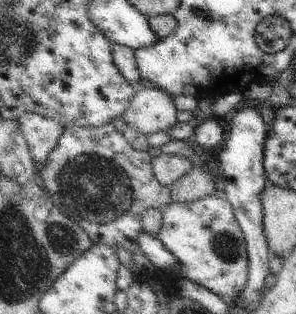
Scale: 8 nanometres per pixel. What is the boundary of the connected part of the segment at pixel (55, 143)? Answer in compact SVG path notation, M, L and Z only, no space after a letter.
M42 113L24 114L18 123L26 133L36 161L46 164L66 135L66 125L52 117L44 117Z

